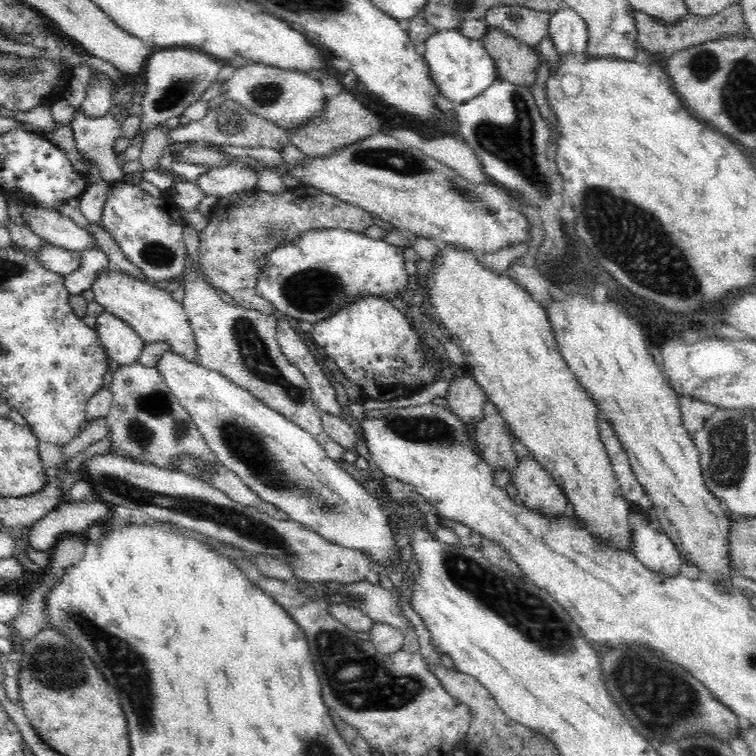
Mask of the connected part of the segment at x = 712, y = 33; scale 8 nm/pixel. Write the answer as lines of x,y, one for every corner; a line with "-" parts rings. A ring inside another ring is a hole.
736,2
712,16
698,16
688,13
681,21
664,23
660,19
654,19
636,9
632,9
635,25
638,30
638,46
641,49
655,54
672,54
675,51
682,51
691,48
696,44
704,44
710,40
722,40
728,36
752,37
746,26
741,5

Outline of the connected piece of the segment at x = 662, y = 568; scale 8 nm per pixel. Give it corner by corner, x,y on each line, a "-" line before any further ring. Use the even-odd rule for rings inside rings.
636,526
632,530
632,539
634,539
632,553
639,562
654,572
666,576
678,576
683,559
676,544
668,535
651,527

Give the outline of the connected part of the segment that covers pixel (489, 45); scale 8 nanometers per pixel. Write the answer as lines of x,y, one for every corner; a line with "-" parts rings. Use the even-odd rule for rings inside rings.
488,27
482,45
495,61
499,77
512,84
531,87
536,81
540,66
537,48
523,44
496,27

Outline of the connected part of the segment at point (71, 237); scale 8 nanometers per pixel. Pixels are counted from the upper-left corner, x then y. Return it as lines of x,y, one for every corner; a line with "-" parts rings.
24,204
21,217
27,222
30,230
54,246
79,253
92,247
101,249
94,235
74,223
69,217
63,216
55,208

